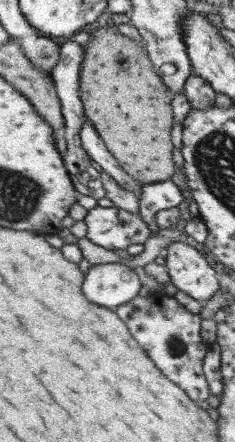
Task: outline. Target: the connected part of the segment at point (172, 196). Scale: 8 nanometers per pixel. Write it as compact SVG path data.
M167 180L155 184L145 184L142 187L140 199L140 217L151 226L151 232L157 234L160 228L155 216L159 211L178 207L183 202L182 189L173 181Z

